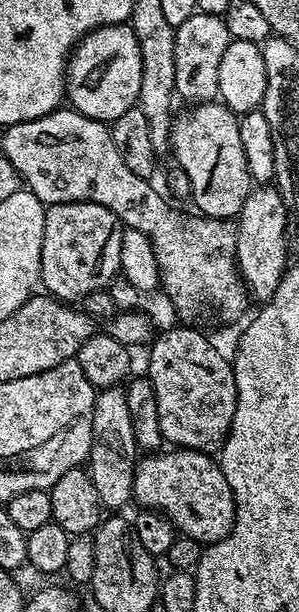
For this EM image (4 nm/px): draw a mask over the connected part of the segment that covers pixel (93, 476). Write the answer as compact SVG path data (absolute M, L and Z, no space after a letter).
M120 386L97 393L92 413L92 447L88 453L86 469L94 488L98 488L100 505L105 511L120 512L127 502L133 501L134 480L138 447L134 440L134 424L130 424L130 408L126 405L126 396Z

